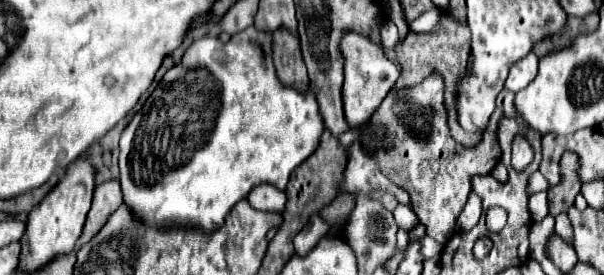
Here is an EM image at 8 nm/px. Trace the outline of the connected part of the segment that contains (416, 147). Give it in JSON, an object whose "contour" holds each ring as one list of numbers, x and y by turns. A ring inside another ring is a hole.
{"contour":[[432,73,410,89,392,87,382,105,374,111,372,119,360,127,360,141,364,153,378,161,382,173,392,183,410,193,410,205,420,223,426,225,426,233,438,243,446,243,470,195,470,179,474,175,490,173,500,161,502,151,496,133,502,115,502,109,494,111,482,143,474,147,460,145,452,139,448,127,448,113,444,105,444,77,440,73],[378,129,384,129,384,135,376,139]]}

